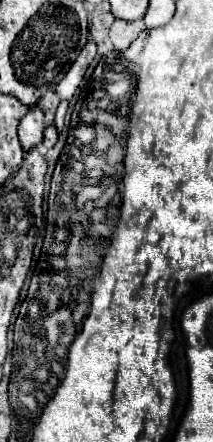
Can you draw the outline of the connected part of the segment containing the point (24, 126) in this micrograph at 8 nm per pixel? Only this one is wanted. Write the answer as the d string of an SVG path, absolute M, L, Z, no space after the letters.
M32 108L18 126L18 136L22 142L24 152L38 146L44 138L44 114L40 108Z

